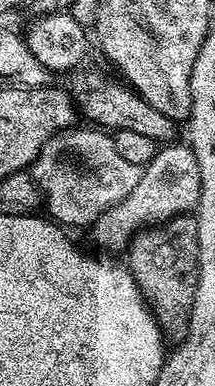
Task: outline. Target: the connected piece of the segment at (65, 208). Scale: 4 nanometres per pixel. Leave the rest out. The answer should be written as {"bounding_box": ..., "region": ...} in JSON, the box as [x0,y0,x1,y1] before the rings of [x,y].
{"bounding_box":[30,127,142,227],"region":[[[73,127],[57,131],[44,144],[42,151],[30,166],[32,180],[40,188],[43,208],[45,210],[48,208],[47,216],[61,227],[91,226],[92,222],[97,221],[107,209],[112,205],[117,205],[122,199],[126,199],[126,195],[130,195],[130,191],[134,191],[142,172],[141,166],[129,163],[127,159],[122,159],[122,155],[118,155],[115,140],[110,139],[107,132],[96,127],[80,128]]]}

